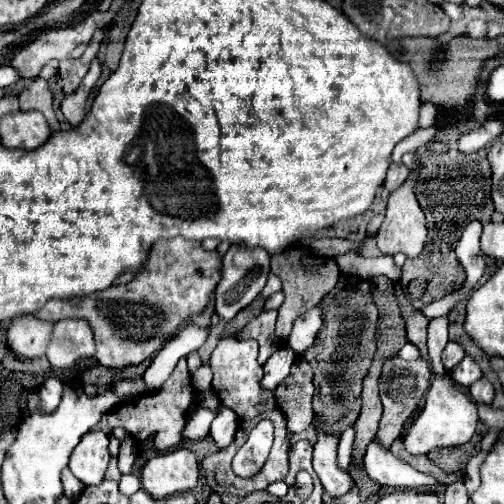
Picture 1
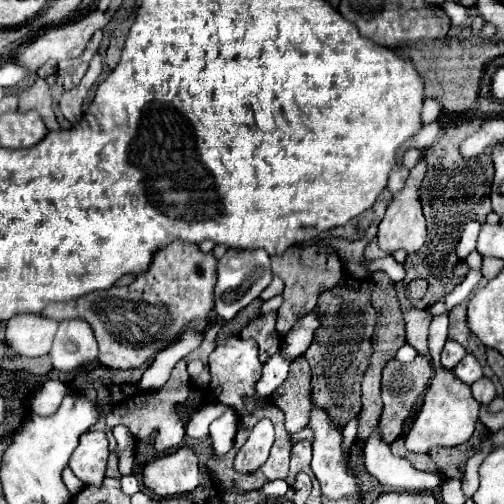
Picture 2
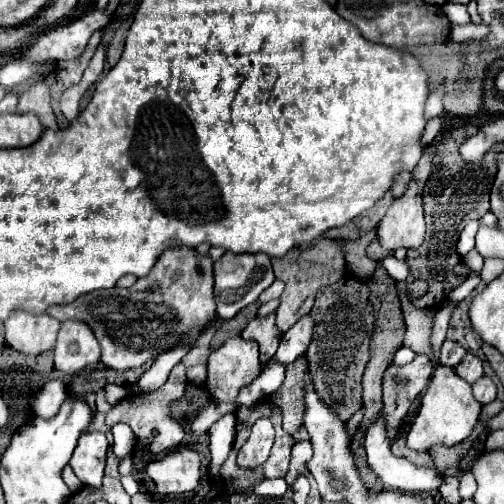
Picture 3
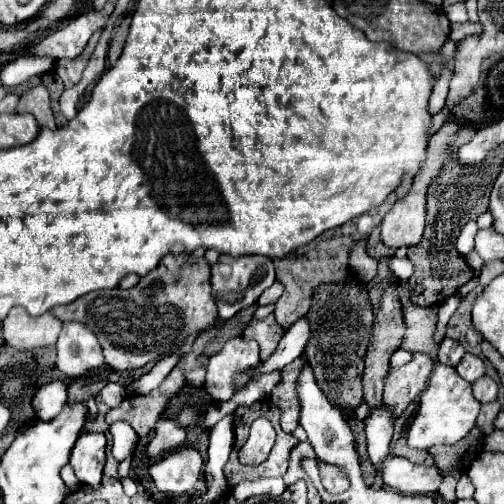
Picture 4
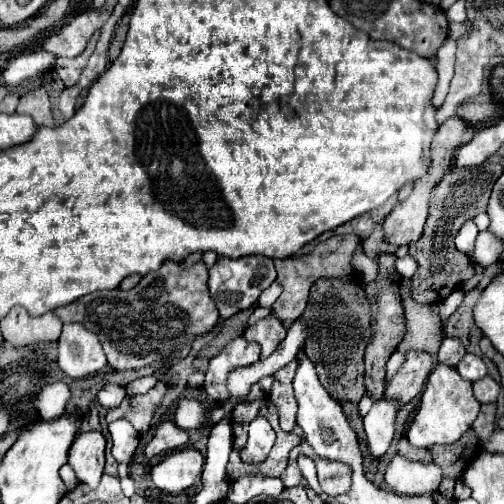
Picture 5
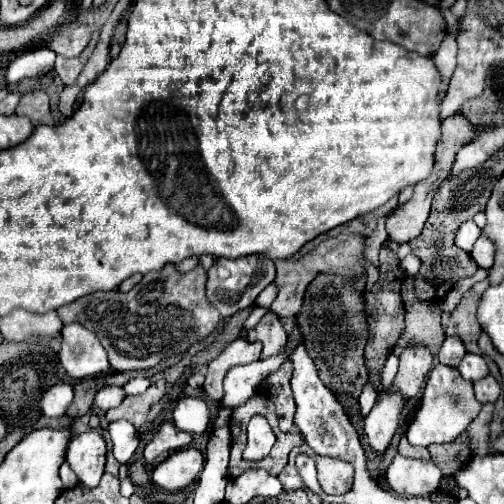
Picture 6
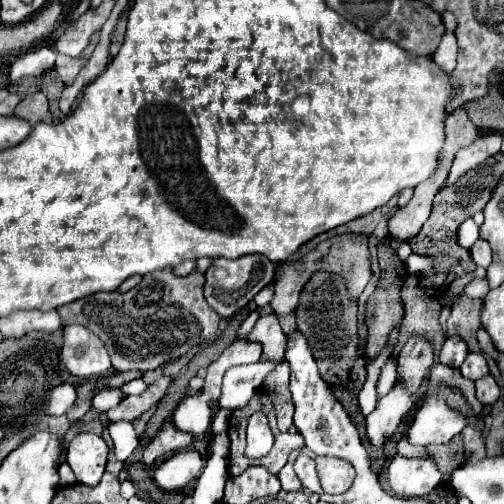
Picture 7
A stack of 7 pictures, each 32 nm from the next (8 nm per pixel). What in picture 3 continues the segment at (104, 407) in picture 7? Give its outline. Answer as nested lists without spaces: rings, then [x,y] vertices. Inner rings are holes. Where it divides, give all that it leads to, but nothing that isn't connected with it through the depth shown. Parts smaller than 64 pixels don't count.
[[[108,384],[108,386],[104,386],[104,396],[106,396],[106,402],[108,402],[110,406],[116,406],[116,404],[120,404],[120,402],[128,396],[128,392],[126,392],[124,386]]]

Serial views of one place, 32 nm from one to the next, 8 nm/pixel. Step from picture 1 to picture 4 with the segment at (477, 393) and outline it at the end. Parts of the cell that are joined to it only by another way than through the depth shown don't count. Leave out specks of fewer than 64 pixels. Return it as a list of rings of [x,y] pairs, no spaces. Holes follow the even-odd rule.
[[[482,376],[480,380],[476,380],[474,384],[474,398],[482,404],[486,402],[494,402],[496,394],[498,394],[498,384],[490,378],[490,376]]]

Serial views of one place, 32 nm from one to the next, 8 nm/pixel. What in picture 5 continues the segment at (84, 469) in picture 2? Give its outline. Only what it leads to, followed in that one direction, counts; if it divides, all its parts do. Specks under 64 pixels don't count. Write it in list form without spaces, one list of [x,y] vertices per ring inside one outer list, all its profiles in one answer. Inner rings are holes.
[[[80,432],[76,436],[68,450],[68,464],[82,484],[90,488],[98,486],[104,472],[104,452],[106,440],[102,432]]]

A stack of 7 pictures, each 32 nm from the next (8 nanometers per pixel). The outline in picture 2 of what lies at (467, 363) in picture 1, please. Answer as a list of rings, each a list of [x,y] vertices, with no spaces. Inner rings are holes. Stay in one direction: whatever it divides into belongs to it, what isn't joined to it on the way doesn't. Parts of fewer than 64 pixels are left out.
[[[466,354],[464,360],[454,368],[454,374],[456,374],[456,378],[460,378],[466,384],[474,384],[478,378],[482,378],[482,366],[476,360],[476,356]]]

